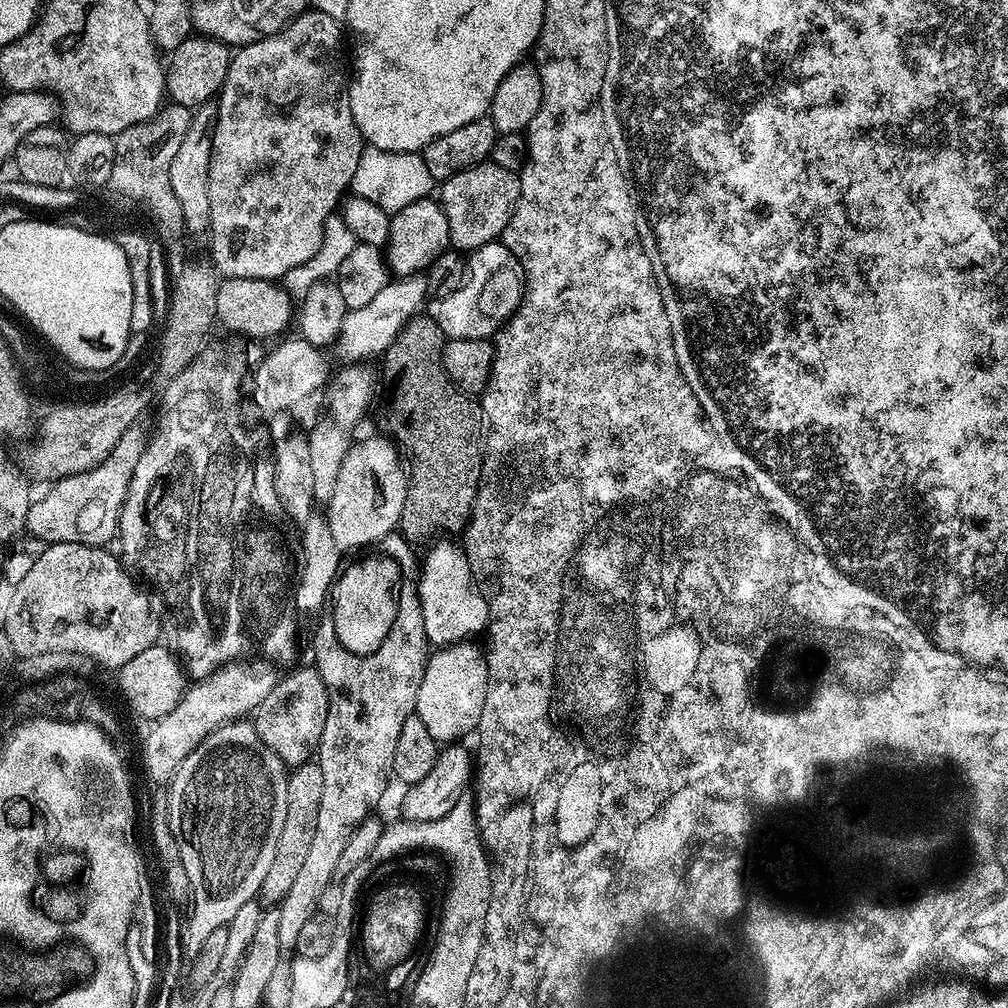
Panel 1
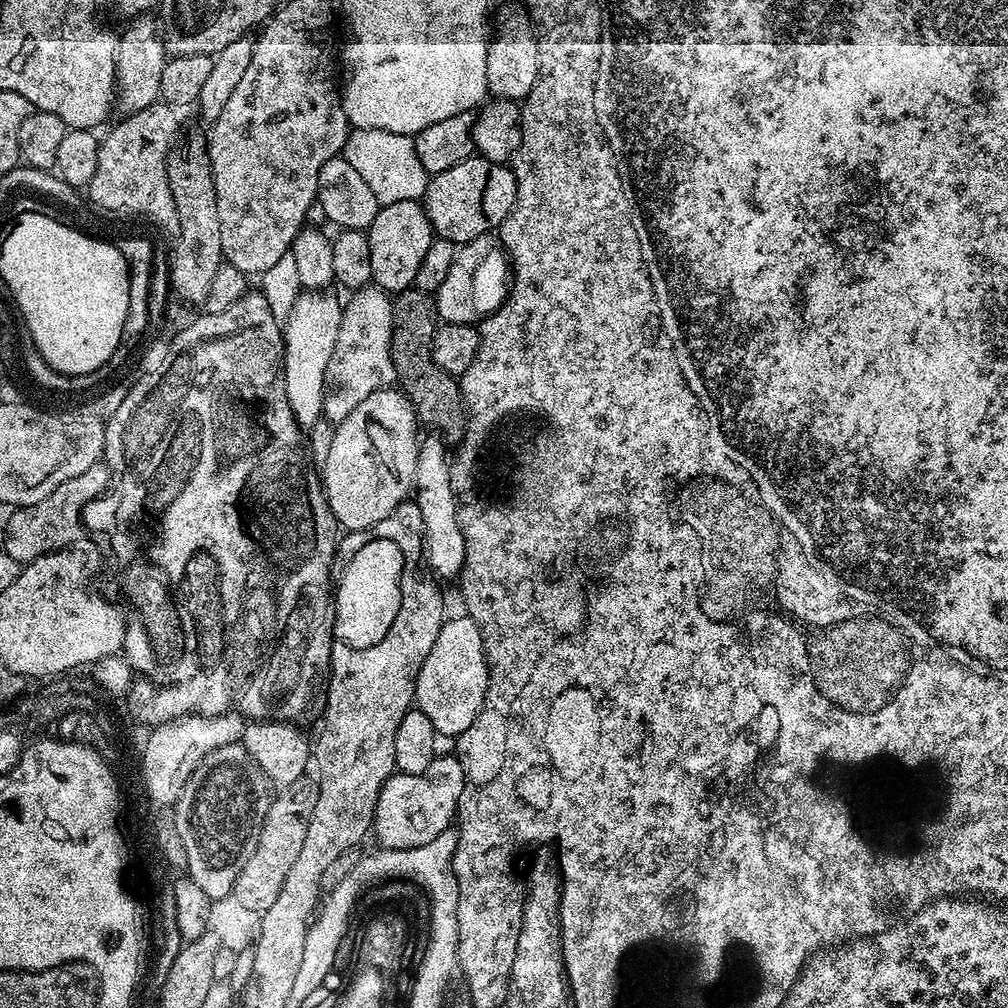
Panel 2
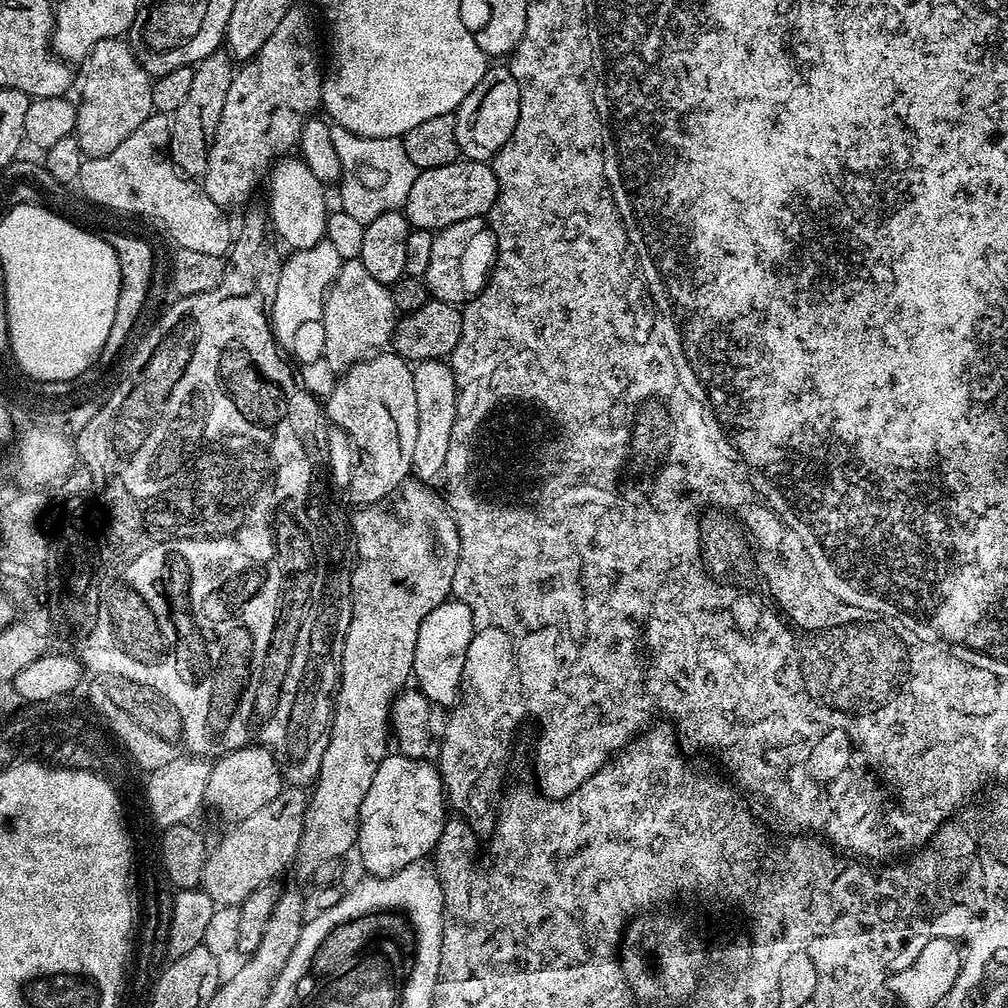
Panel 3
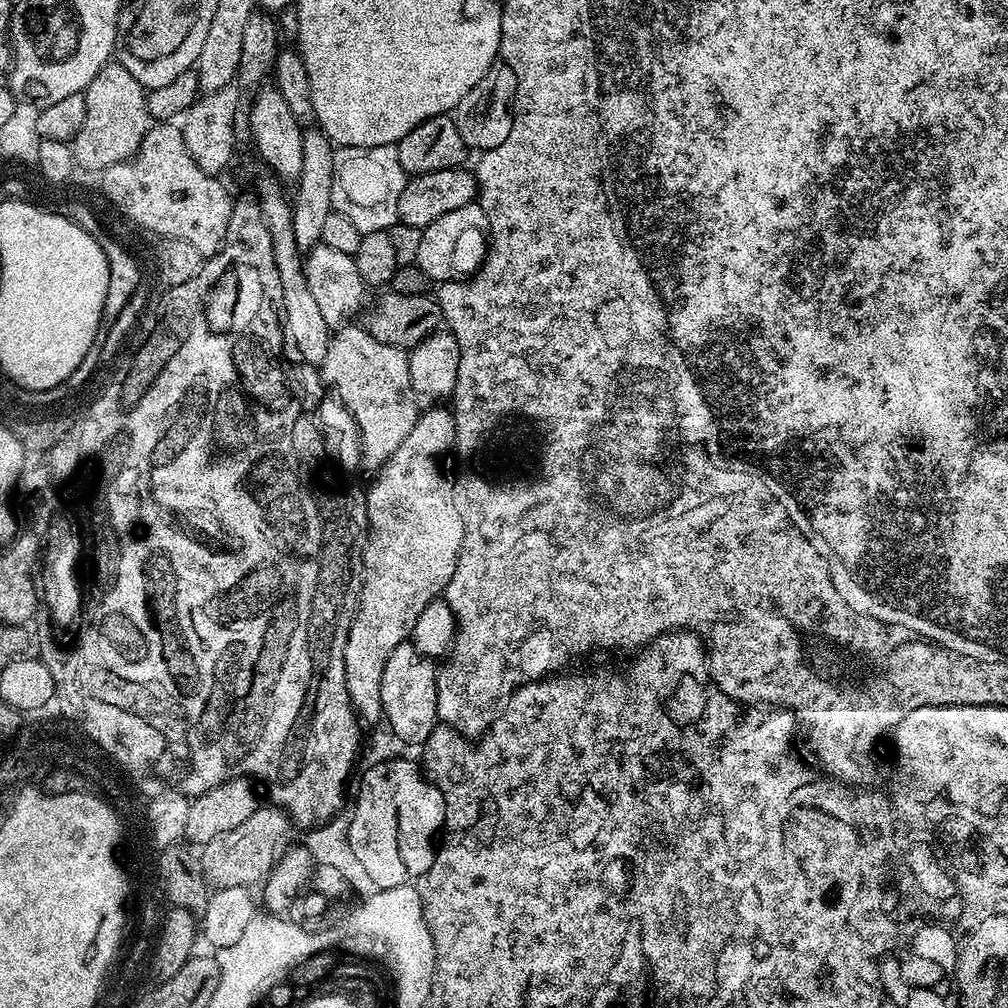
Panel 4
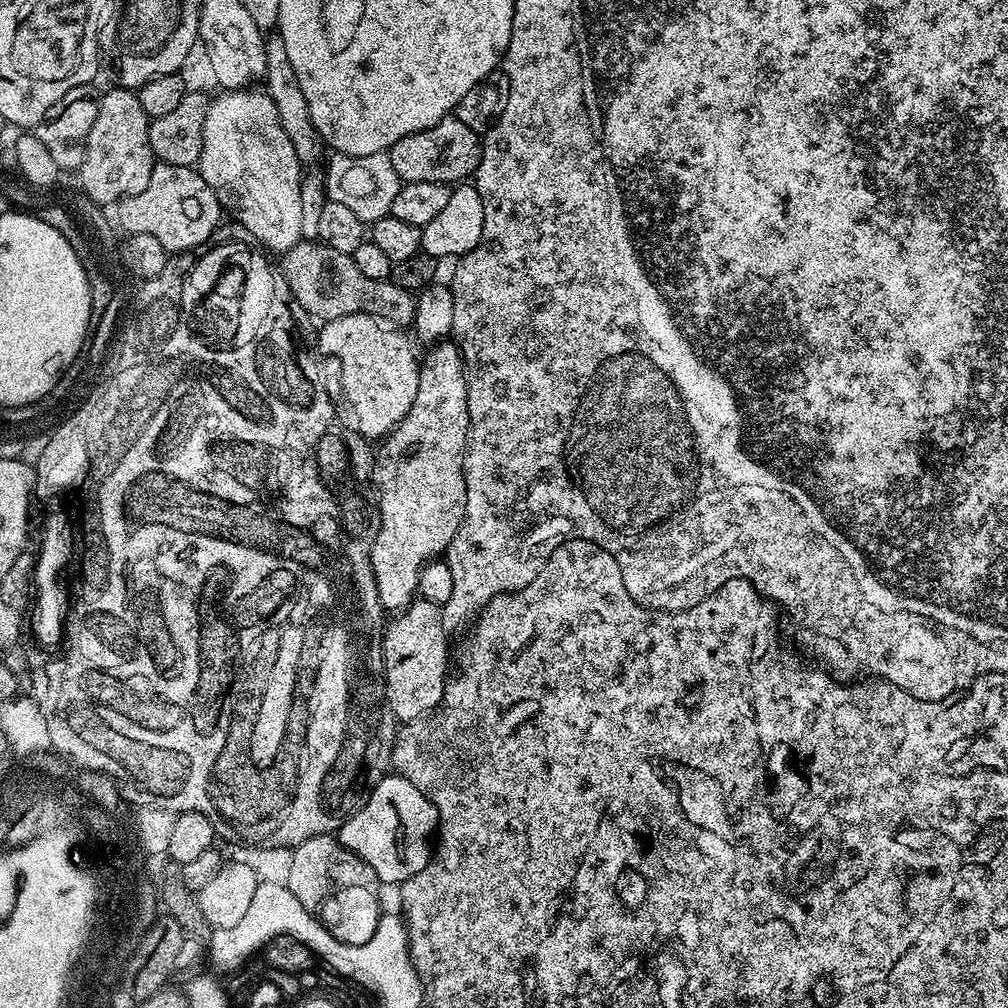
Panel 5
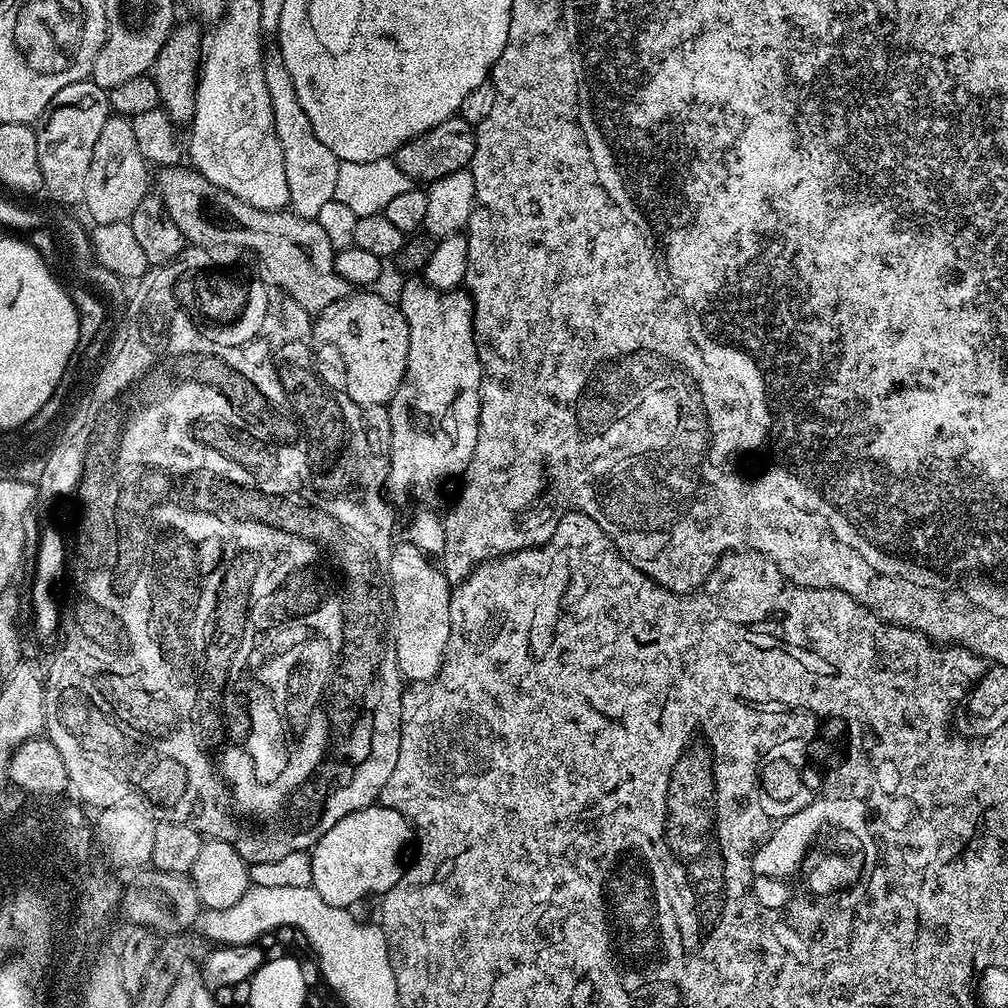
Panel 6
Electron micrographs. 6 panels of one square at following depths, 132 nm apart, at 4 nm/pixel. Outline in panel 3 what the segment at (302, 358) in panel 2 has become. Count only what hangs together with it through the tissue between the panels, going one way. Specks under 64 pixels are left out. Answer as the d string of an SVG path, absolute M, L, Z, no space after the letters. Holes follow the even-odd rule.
M325 238L312 249L295 250L284 259L270 323L277 345L291 349L294 335L307 322L320 320L324 299L344 263L338 250Z

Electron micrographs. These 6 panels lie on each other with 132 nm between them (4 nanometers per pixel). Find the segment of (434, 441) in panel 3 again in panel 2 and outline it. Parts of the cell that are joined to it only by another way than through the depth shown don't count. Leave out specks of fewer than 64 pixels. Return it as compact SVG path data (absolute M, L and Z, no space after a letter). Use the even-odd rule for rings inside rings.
M438 442L421 443L416 453L414 502L418 510L422 510L424 560L429 569L432 567L437 572L435 575L441 581L464 572L464 539L460 529L460 520L456 516L458 507L456 494L454 472L453 469L452 472L448 469L448 460L443 446Z

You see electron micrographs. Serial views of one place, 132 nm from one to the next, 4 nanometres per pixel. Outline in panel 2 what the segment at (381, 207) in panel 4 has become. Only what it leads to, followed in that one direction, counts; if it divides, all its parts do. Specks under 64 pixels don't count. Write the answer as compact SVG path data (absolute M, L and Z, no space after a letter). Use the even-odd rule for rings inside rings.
M352 128L344 143L344 159L358 170L362 182L370 186L374 198L381 206L390 202L420 200L430 179L429 172L418 162L416 142L411 136L394 134L377 128Z

